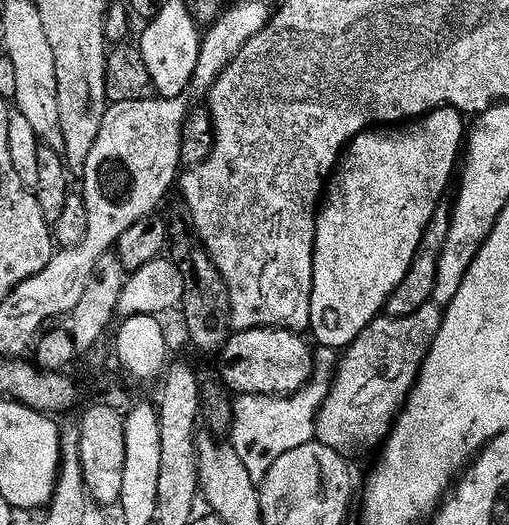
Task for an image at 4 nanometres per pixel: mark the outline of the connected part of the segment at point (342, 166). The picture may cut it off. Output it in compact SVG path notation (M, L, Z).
M439 107L404 125L362 131L348 144L317 212L309 331L323 346L350 347L355 337L384 312L391 293L407 277L435 209L444 200L441 198L449 187L449 178L454 178L458 170L466 139L466 116L453 107Z

